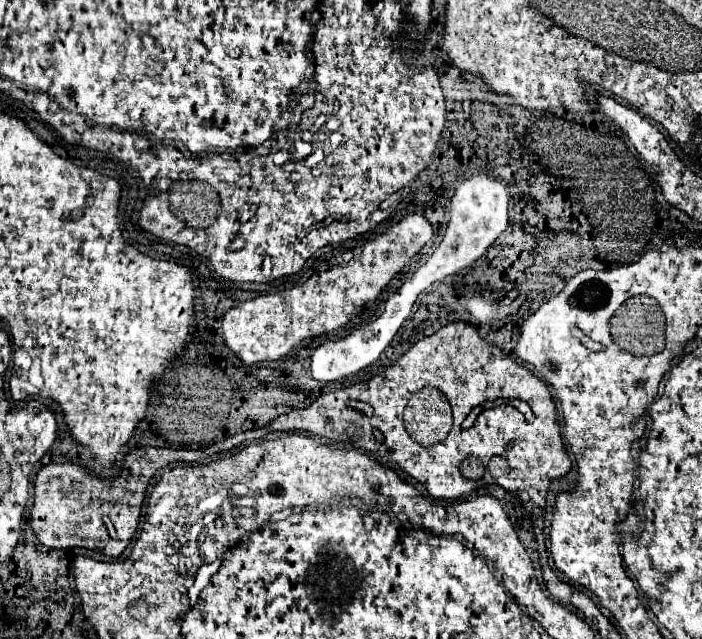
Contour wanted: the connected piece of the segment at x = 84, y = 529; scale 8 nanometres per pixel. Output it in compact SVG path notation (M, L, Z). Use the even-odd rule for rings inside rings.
M139 447L125 455L123 473L113 481L101 481L97 475L87 473L83 467L77 467L73 463L49 463L35 477L35 487L33 487L35 497L29 513L31 529L37 533L39 541L47 547L55 547L55 549L85 547L93 551L103 549L99 553L119 557L129 545L137 529L143 497L151 477L155 475L157 469L167 467L169 463L179 459L197 461L199 453L193 453L189 449L175 451L175 449L161 449L161 447ZM113 489L115 493L109 495L107 491ZM111 497L113 497L113 505L109 503Z

